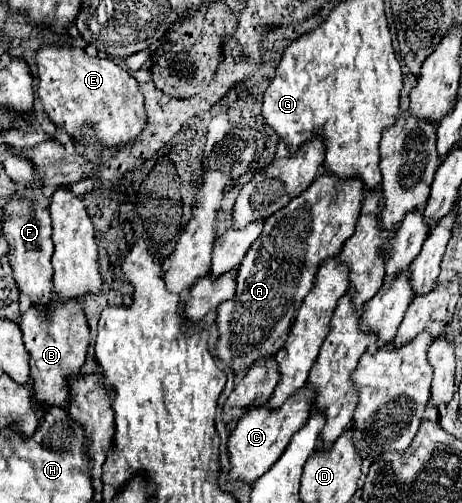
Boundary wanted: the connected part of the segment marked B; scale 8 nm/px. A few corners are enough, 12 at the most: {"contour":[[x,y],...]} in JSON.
{"contour":[[82,303],[22,315],[32,399],[68,407],[90,329]]}

